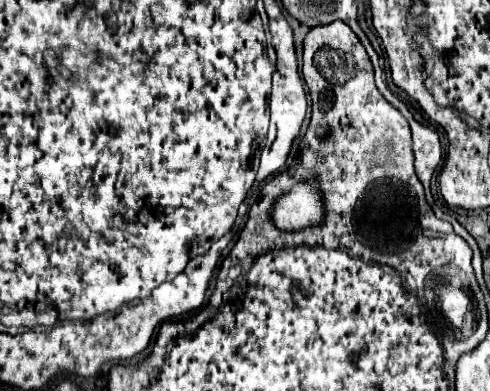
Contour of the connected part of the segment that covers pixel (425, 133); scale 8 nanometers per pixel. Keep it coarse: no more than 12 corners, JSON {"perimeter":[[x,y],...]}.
{"perimeter":[[392,103],[412,127],[416,175],[430,189],[442,159],[438,133],[418,125],[404,103]]}

